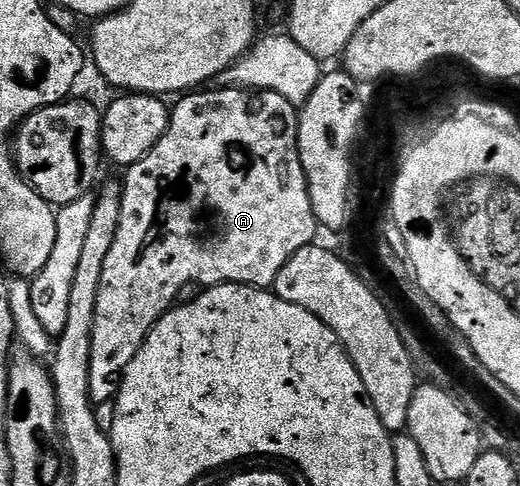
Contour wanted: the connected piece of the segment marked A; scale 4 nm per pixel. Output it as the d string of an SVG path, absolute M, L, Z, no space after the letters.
M217 86L211 92L208 90L194 90L189 94L183 95L182 100L177 105L173 105L170 114L170 125L164 134L164 138L160 138L160 142L156 142L154 149L146 155L140 162L136 162L131 168L125 169L124 183L122 184L122 209L120 210L120 224L116 230L116 240L112 242L112 250L108 250L108 258L104 258L104 274L100 274L100 290L96 294L96 314L92 322L92 362L90 363L90 373L88 374L88 390L90 391L90 399L95 405L114 400L118 395L118 385L122 383L122 375L128 366L128 362L132 362L132 358L136 358L136 354L140 350L140 346L144 342L144 338L152 330L154 323L166 312L169 312L177 291L188 282L198 282L203 286L213 286L215 284L250 284L254 288L269 289L274 283L276 274L281 270L287 262L292 259L295 252L299 252L301 248L311 247L315 243L314 235L320 232L320 225L318 219L314 216L312 210L312 202L308 194L308 186L306 185L306 175L302 169L302 163L298 157L298 114L299 109L294 107L292 102L288 102L287 98L281 97L276 92L269 91L255 91L249 88L233 87L233 86Z

